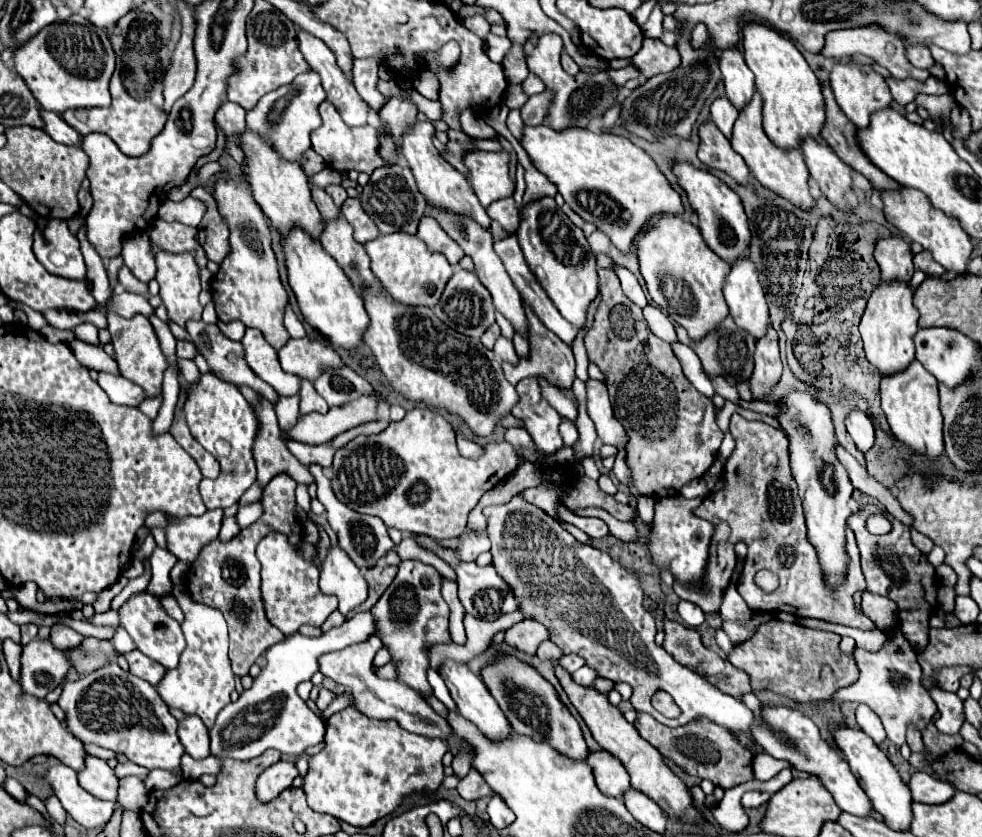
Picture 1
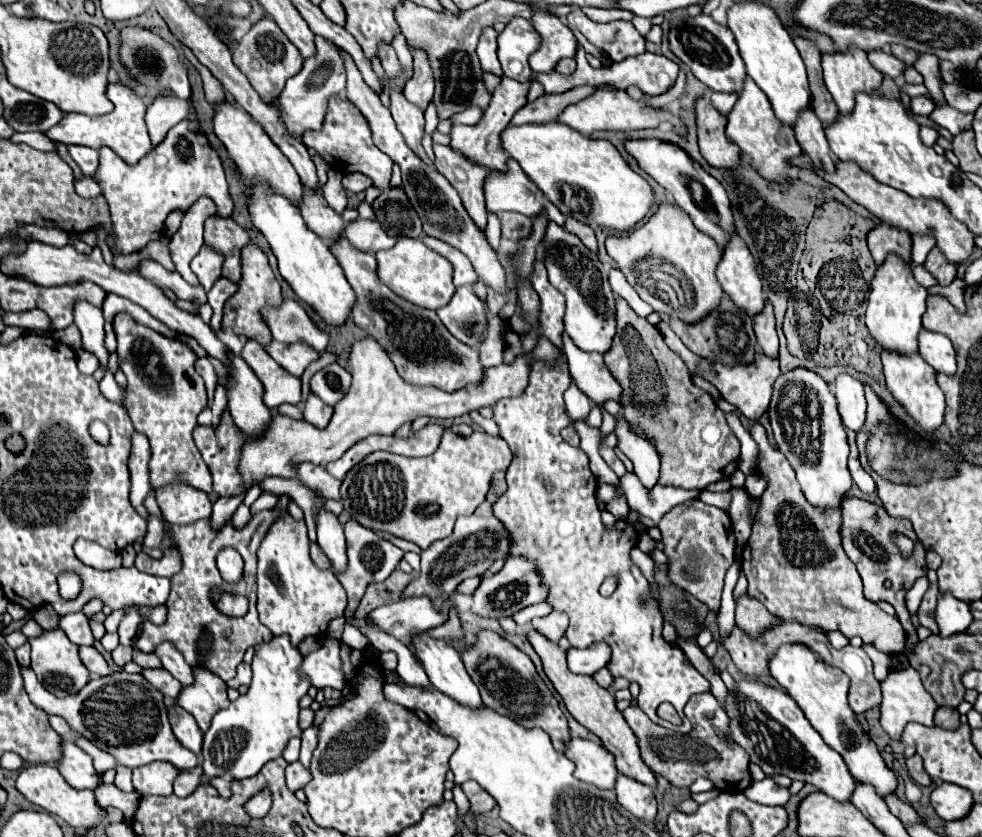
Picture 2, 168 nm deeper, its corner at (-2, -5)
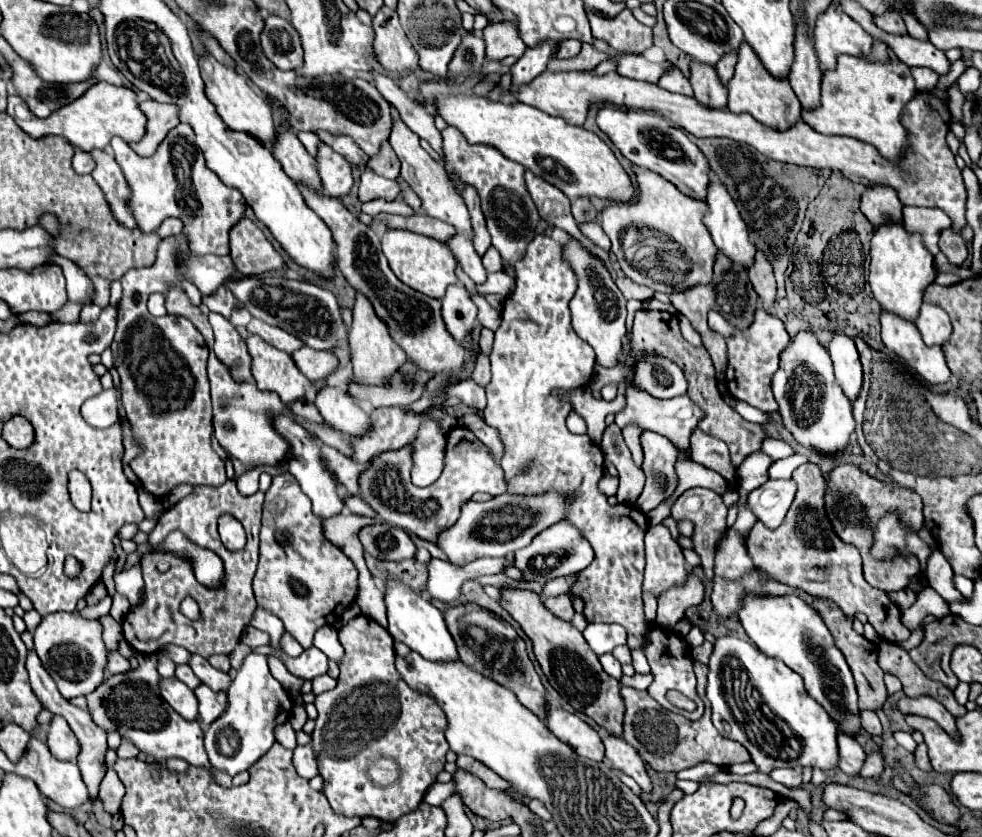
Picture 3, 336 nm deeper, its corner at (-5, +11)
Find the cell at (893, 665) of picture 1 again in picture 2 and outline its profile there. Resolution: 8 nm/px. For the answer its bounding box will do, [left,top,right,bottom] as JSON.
[880,668,936,742]

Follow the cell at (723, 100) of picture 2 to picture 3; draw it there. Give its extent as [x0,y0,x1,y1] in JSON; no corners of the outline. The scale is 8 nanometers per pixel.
[715,52,737,84]

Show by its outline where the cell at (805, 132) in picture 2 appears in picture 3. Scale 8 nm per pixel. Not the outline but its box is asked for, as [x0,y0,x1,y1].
[789,22,823,110]

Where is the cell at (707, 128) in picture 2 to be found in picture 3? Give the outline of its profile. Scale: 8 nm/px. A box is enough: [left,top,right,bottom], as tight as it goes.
[689,60,727,110]

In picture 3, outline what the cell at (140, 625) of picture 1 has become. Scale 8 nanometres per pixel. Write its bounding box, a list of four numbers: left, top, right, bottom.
[189,654,231,690]

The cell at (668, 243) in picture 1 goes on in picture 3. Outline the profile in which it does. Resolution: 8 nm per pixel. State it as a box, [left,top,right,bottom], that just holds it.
[601,166,717,294]

